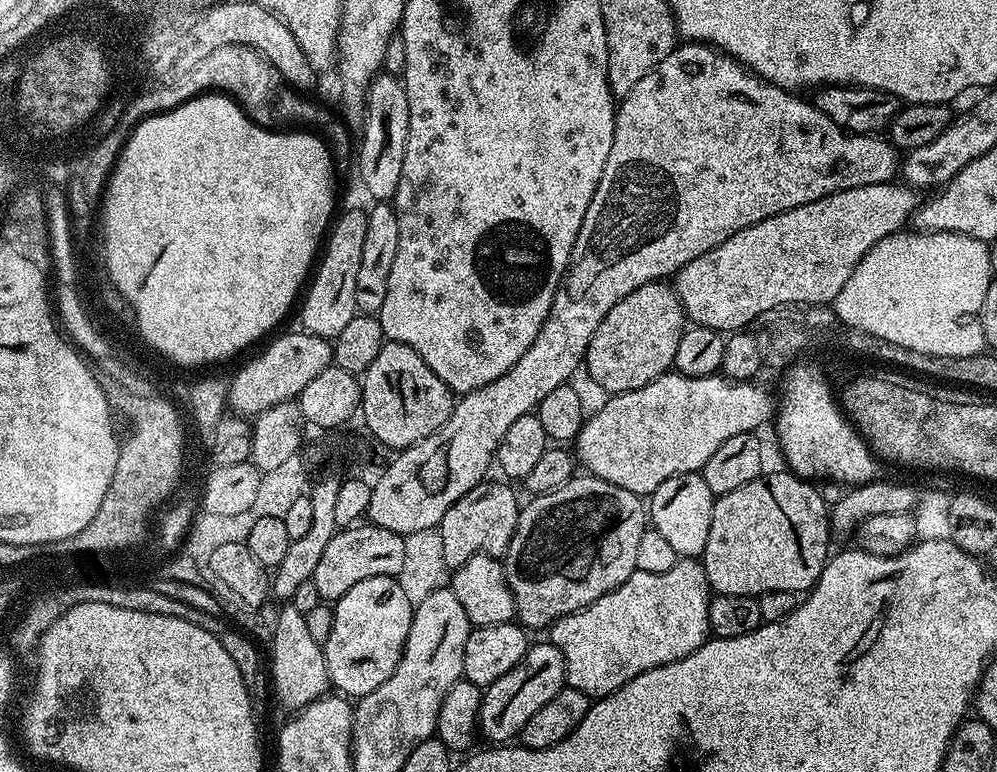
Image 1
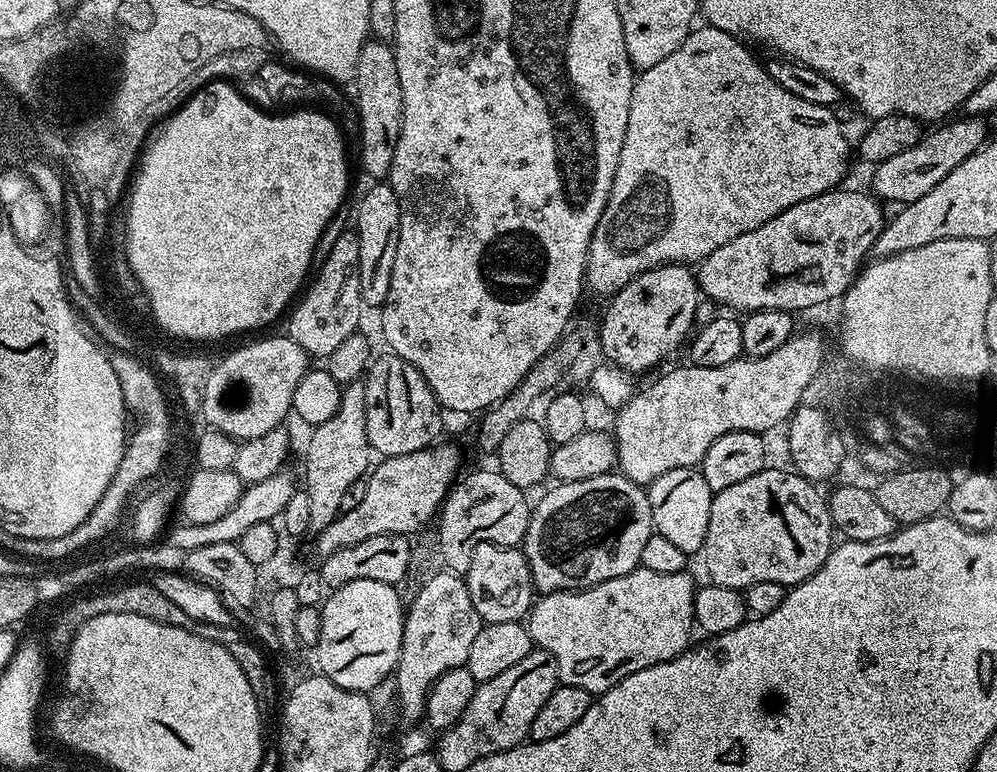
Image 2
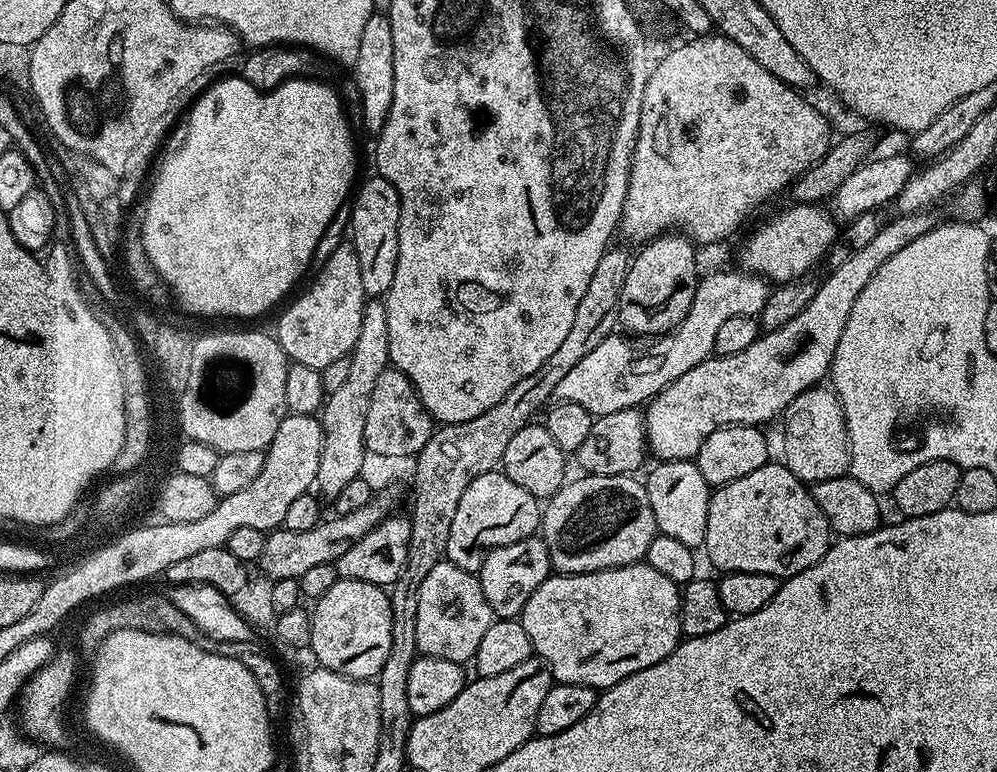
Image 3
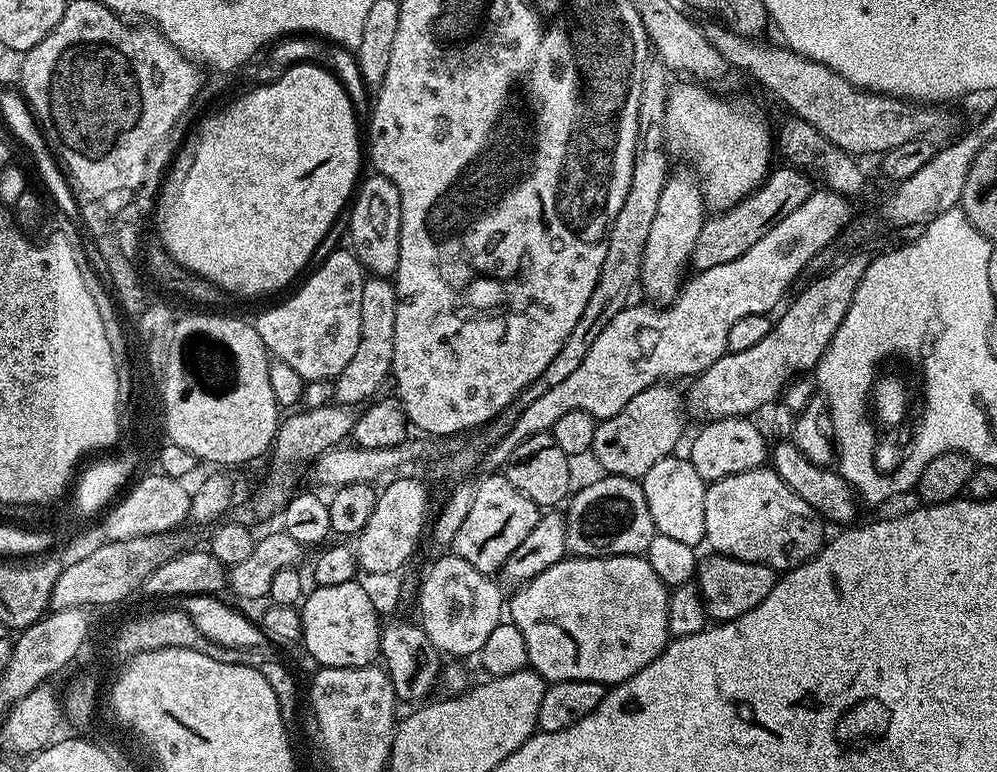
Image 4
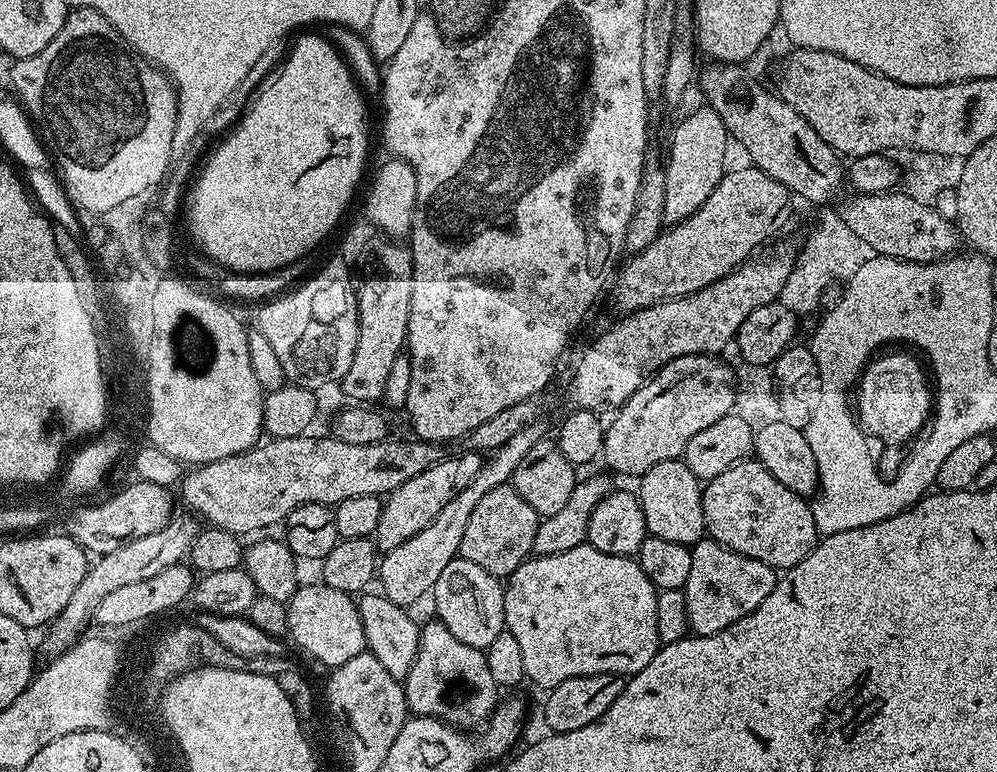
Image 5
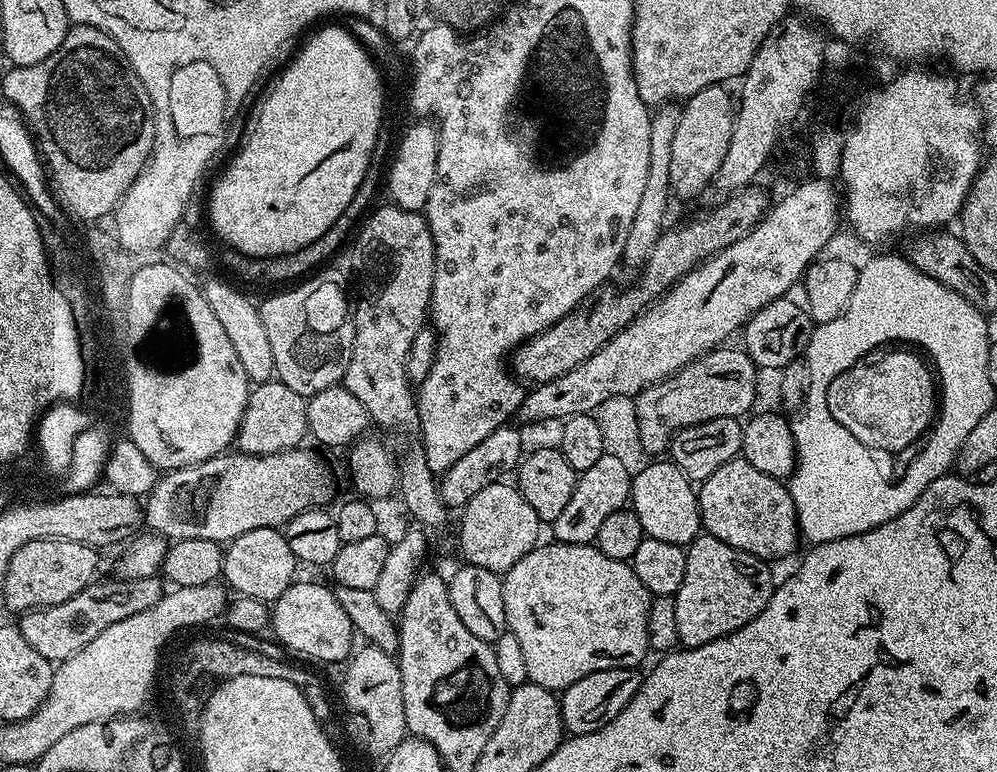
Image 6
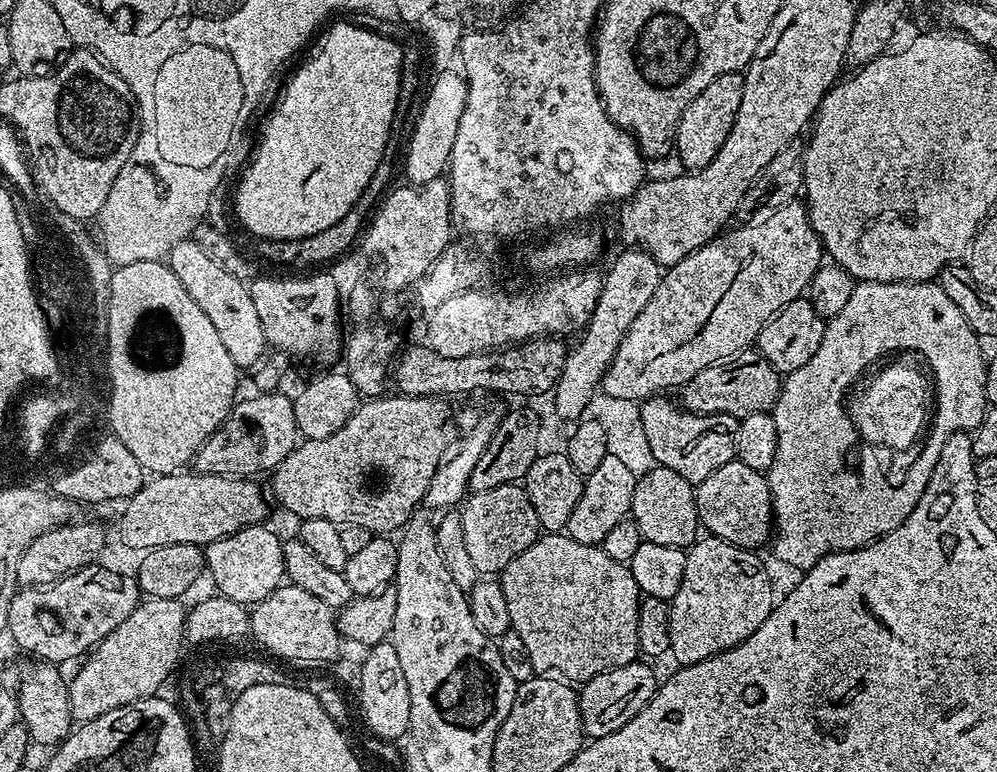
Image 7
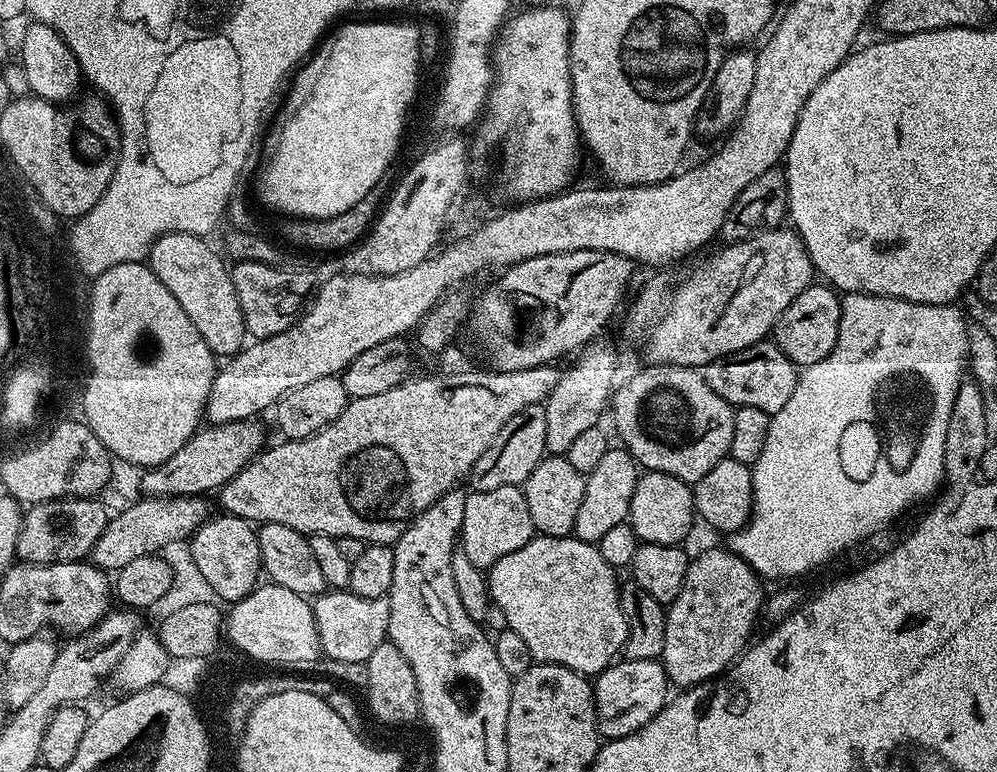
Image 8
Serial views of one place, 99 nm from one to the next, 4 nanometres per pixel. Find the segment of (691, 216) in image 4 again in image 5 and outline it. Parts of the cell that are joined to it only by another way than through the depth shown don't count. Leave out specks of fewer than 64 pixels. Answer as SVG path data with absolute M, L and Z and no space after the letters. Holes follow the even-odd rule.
M701 106L697 112L692 112L672 132L672 141L668 144L668 156L664 165L666 178L666 202L664 203L665 225L681 224L690 214L714 194L714 186L724 177L726 165L724 159L728 156L730 137L728 128L718 118L713 108Z

